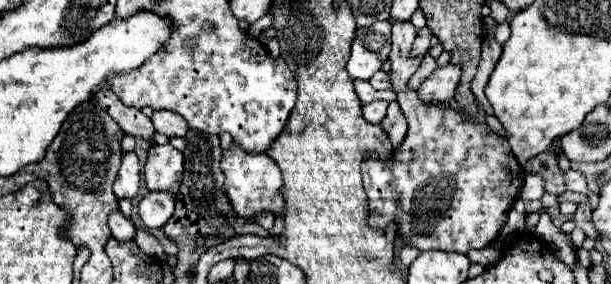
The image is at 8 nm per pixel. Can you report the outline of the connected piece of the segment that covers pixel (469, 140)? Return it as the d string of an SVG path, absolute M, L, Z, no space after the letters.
M392 22L392 88L398 94L398 104L408 120L408 132L404 142L392 150L390 162L382 162L376 156L366 156L362 162L364 188L370 200L368 226L386 228L390 222L398 224L398 236L404 246L414 246L418 250L442 250L468 254L472 248L484 248L494 242L500 228L508 220L508 210L520 196L524 184L524 168L518 164L504 136L490 130L486 122L474 122L462 116L446 102L422 102L418 92L408 88L408 80L418 70L422 58L410 56L412 42L416 38L416 28L410 22Z

